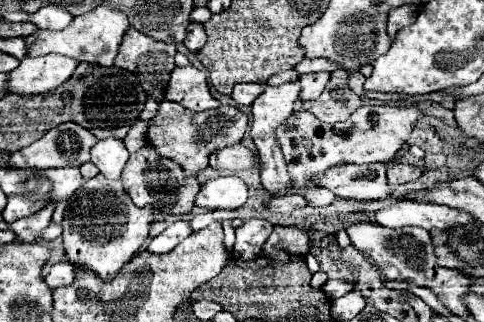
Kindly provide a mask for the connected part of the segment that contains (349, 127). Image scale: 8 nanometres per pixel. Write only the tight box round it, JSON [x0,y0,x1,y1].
[274,104,424,196]

